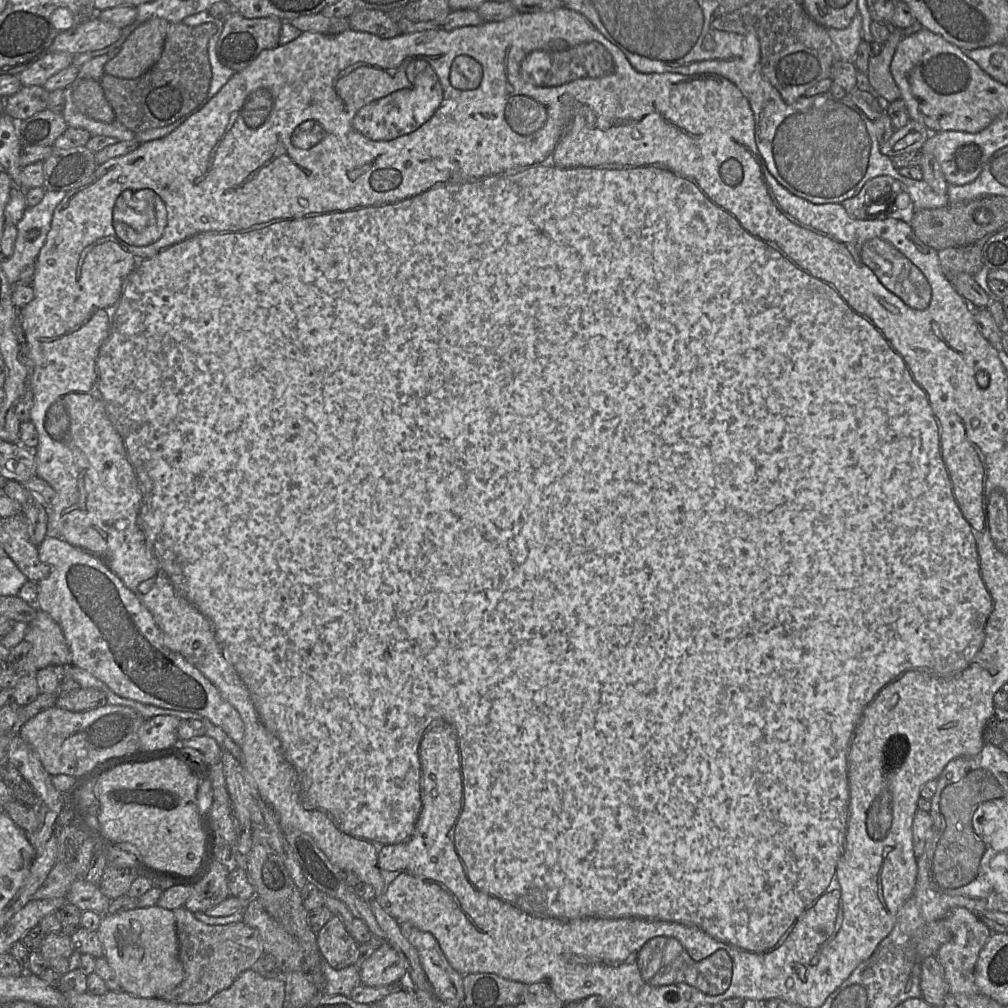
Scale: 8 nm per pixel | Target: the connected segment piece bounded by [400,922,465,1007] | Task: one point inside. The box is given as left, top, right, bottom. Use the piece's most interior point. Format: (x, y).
(447, 983)

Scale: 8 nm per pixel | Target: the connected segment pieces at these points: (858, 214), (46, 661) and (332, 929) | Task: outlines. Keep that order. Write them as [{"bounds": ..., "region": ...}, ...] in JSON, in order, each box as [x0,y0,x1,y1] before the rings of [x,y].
[{"bounds":[841,175,915,224],"region":[[[888,175],[868,180],[858,194],[841,205],[854,219],[896,218],[910,224],[915,213],[907,187]]]},{"bounds":[5,610,72,675],"region":[[[38,610],[35,618],[29,623],[25,634],[31,648],[17,662],[5,664],[7,675],[36,674],[42,668],[50,665],[71,666],[72,655],[65,640],[63,631],[49,614]]]},{"bounds":[316,915,359,970],"region":[[[333,915],[316,933],[316,939],[322,957],[335,970],[355,964],[359,945],[337,916]]]}]

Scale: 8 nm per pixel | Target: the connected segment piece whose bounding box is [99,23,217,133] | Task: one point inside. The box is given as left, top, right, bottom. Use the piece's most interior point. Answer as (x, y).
(176, 85)

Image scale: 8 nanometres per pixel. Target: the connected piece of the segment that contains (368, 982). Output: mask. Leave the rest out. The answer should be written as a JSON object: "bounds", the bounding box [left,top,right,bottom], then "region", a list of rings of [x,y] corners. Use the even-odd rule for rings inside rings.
{"bounds":[360,942,407,987],"region":[[[384,942],[360,966],[360,982],[369,987],[387,986],[405,980],[407,973],[404,960],[388,942]]]}

